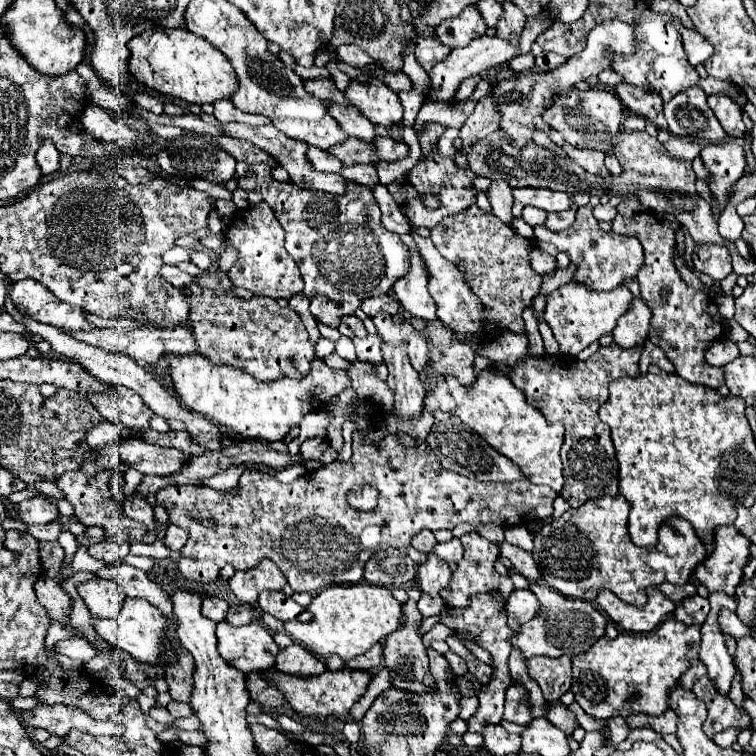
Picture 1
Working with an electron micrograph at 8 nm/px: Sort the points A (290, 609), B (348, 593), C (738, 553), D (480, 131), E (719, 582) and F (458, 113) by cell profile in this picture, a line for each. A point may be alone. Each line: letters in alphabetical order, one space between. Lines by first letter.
A
B
C E
D
F

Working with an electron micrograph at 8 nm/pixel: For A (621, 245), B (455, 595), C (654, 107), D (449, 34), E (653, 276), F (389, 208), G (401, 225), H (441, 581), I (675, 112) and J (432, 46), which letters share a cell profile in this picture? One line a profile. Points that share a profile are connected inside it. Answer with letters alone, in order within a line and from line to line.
A
B
C
D
E
F G
H
I
J

